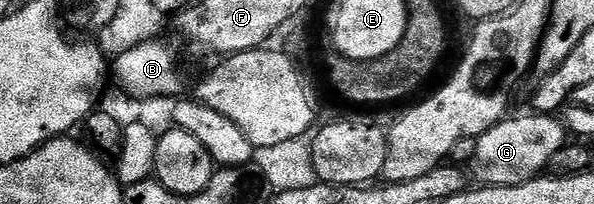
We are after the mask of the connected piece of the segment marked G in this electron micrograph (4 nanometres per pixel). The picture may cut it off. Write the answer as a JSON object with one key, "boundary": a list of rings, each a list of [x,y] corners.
{"boundary":[[[528,115],[521,116],[518,120],[506,118],[477,137],[478,146],[471,163],[471,176],[478,185],[513,188],[540,177],[548,169],[555,150],[559,150],[567,142],[567,129],[556,115]]]}

